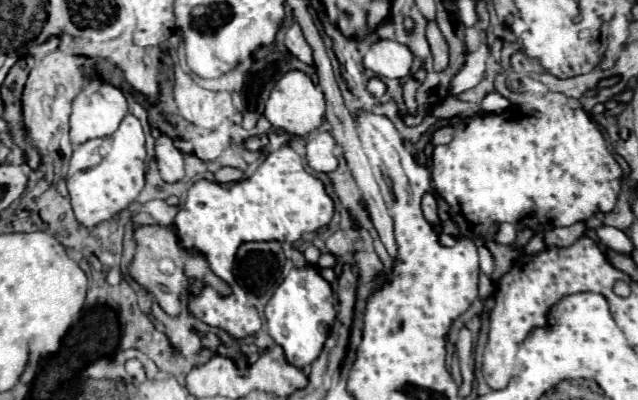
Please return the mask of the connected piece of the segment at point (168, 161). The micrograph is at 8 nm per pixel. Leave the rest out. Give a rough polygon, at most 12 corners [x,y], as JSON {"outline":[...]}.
{"outline":[[166,135],[156,139],[160,177],[176,183],[184,177],[184,155]]}

